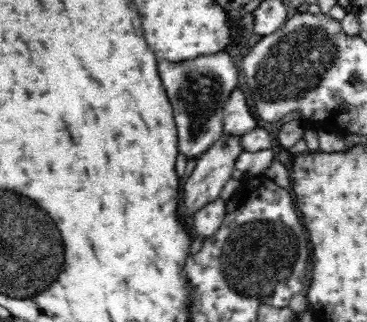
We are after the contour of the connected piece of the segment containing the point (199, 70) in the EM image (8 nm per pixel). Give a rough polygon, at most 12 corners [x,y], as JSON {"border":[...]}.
{"border":[[228,53],[158,61],[180,151],[198,159],[223,134],[236,87]]}

